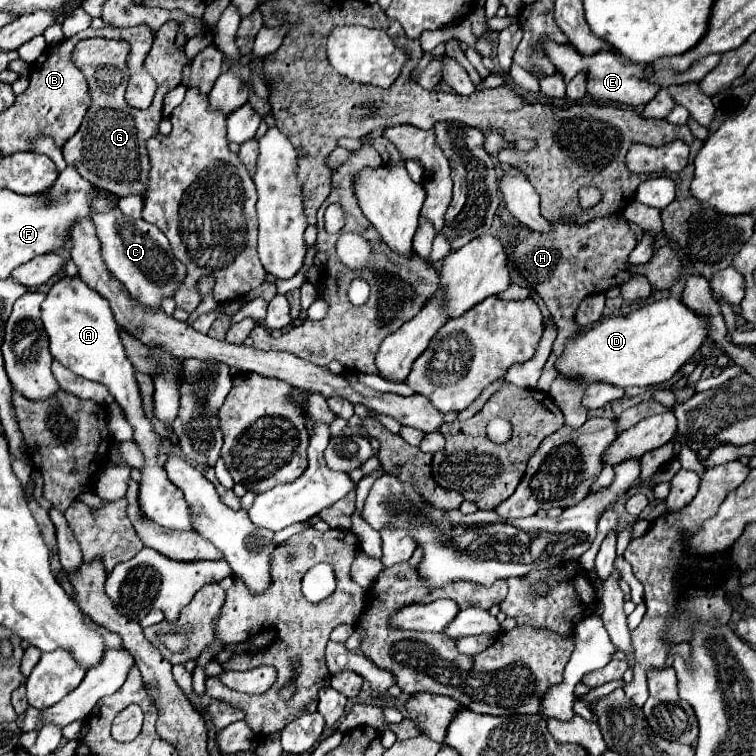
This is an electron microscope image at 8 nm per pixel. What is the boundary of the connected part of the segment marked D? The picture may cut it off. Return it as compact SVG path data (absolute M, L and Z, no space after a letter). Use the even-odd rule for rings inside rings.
M675 297L659 299L641 309L631 311L625 317L607 317L595 323L591 329L585 329L579 337L567 343L565 353L557 361L557 369L561 375L581 377L587 385L593 381L605 381L617 387L631 387L631 385L657 385L669 381L681 365L693 359L693 355L701 349L703 343L709 341L709 317L701 317L691 311L687 305L677 301Z

